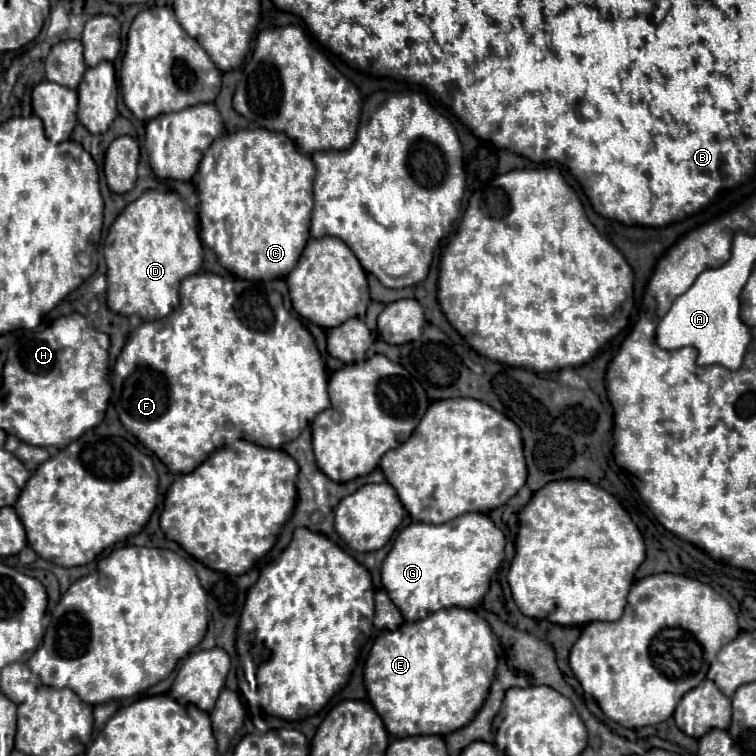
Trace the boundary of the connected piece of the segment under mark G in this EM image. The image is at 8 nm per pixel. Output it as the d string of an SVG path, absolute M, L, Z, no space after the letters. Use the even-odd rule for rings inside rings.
M463 513L453 521L441 525L411 523L403 531L399 531L393 549L383 561L383 569L381 569L383 587L389 593L391 601L395 601L395 605L403 613L405 621L419 621L429 613L445 607L475 609L489 589L491 575L497 571L497 567L505 557L503 549L505 549L505 535L483 513Z

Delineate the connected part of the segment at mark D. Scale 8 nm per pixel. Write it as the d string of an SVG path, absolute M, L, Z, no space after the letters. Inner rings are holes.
M145 191L137 201L129 203L111 225L103 254L107 265L107 305L113 313L131 317L139 315L143 321L167 317L179 305L179 285L187 275L201 269L203 245L199 239L199 217L175 191Z

